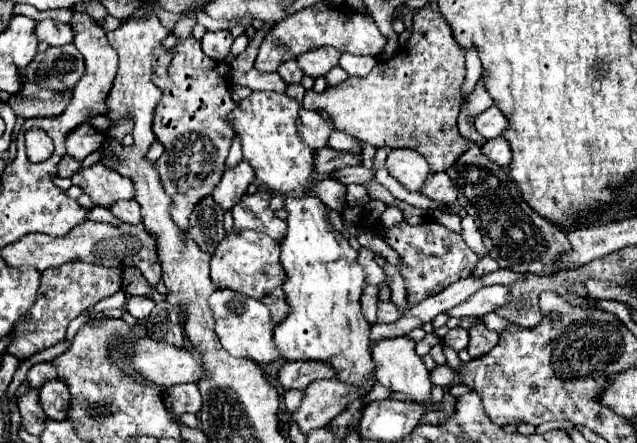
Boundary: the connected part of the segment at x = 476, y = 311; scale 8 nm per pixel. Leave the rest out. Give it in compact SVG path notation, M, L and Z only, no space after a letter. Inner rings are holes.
M503 285L481 287L465 303L459 303L457 307L449 309L447 315L459 317L459 319L461 317L483 317L483 315L495 311L497 307L501 307L501 303L505 303L505 299L509 299L509 289Z

